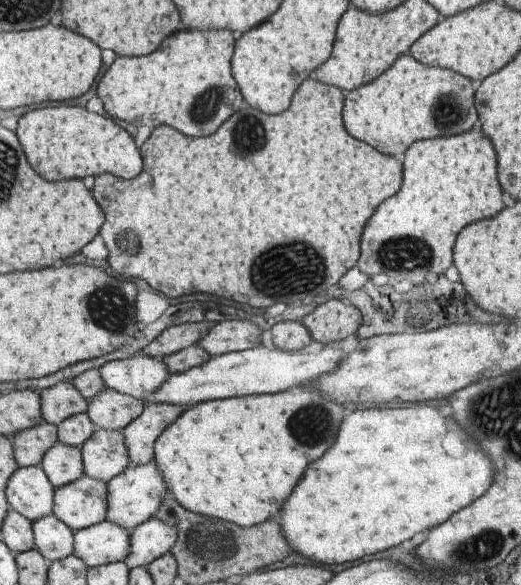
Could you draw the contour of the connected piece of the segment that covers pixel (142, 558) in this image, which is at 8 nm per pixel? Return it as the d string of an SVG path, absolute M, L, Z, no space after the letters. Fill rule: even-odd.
M152 517L131 531L130 554L124 562L130 569L146 567L154 559L171 552L176 541L176 529Z

